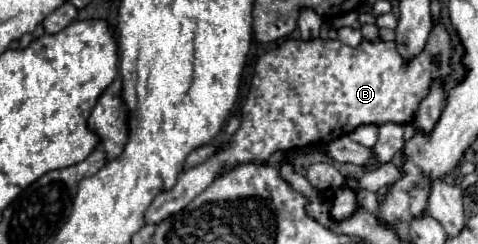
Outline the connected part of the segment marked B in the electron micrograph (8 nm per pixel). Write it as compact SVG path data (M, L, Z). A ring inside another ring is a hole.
M439 18L433 24L433 30L429 34L429 40L421 54L411 56L411 60L405 60L397 52L395 42L369 42L363 40L359 46L351 48L347 44L341 44L341 40L285 40L281 46L265 52L259 56L259 66L255 62L255 74L251 80L251 88L247 94L247 100L241 108L241 126L239 130L209 158L205 164L199 164L191 170L185 170L179 174L177 184L171 190L165 190L155 196L151 206L145 210L145 224L159 224L161 220L169 218L171 214L183 210L197 194L201 194L219 174L221 168L243 164L243 162L263 162L275 152L287 152L291 148L305 148L305 146L323 146L329 144L341 136L347 136L357 126L363 124L409 124L417 116L417 104L425 100L425 92L429 92L433 82L445 82L447 76L453 74L451 66L453 56L453 42L451 36Z

